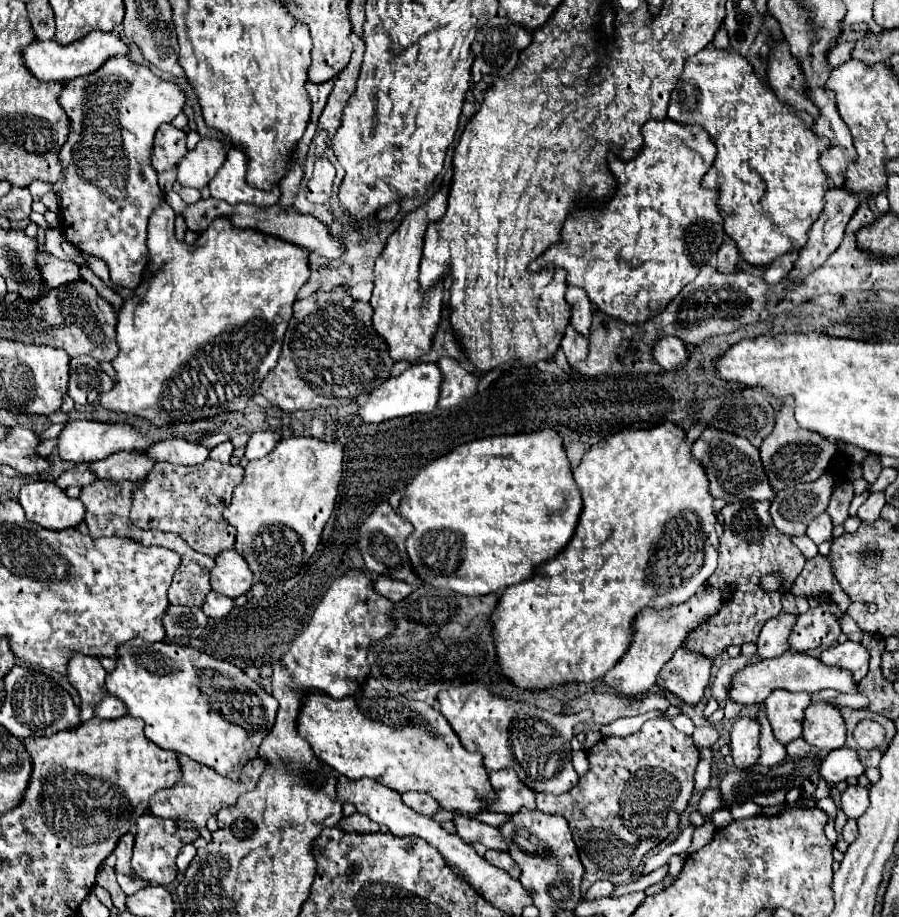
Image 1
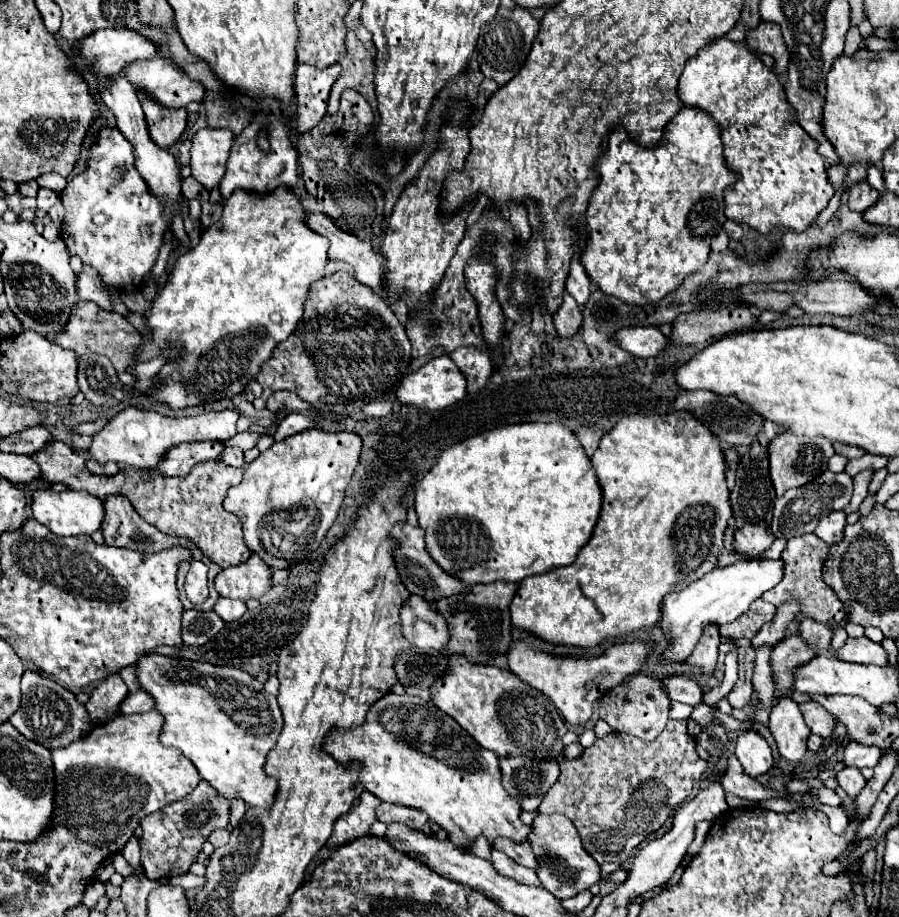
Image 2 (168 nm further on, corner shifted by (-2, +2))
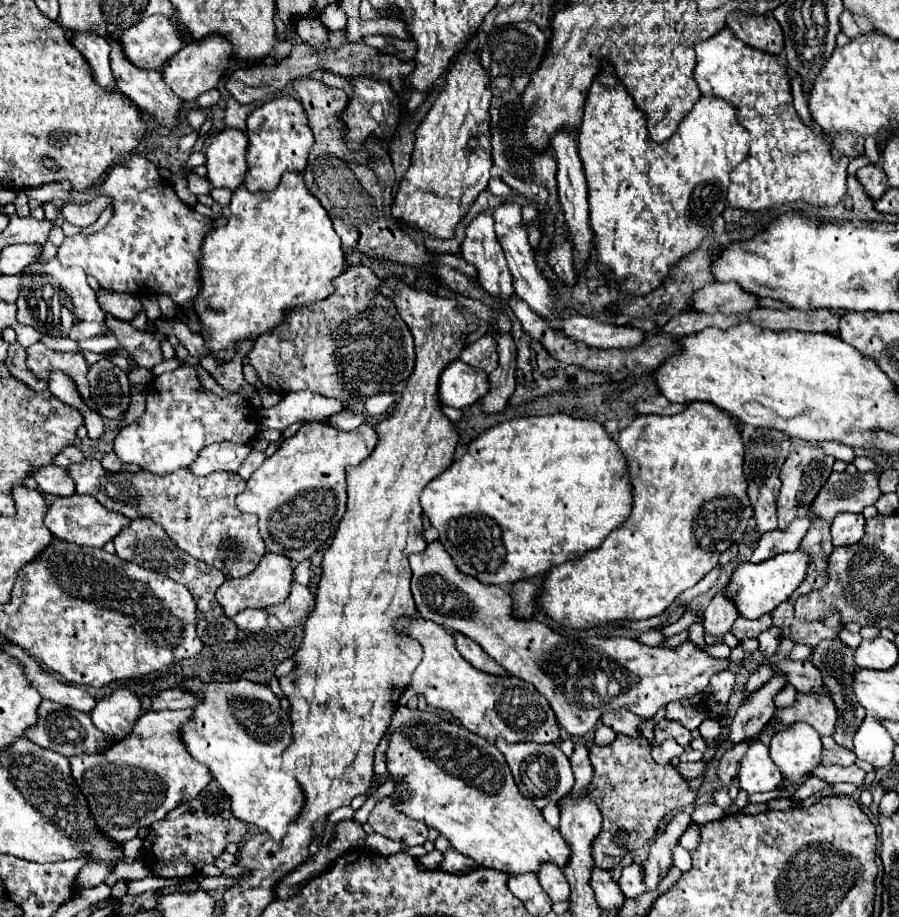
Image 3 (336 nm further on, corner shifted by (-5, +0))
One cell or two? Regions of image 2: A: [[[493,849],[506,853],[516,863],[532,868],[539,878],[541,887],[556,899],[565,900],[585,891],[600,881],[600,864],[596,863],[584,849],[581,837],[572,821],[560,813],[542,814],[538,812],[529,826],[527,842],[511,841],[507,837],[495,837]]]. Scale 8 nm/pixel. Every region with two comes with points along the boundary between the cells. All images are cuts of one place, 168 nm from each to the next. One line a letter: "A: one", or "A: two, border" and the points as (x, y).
A: two, border (527, 842), (535, 857), (535, 869)

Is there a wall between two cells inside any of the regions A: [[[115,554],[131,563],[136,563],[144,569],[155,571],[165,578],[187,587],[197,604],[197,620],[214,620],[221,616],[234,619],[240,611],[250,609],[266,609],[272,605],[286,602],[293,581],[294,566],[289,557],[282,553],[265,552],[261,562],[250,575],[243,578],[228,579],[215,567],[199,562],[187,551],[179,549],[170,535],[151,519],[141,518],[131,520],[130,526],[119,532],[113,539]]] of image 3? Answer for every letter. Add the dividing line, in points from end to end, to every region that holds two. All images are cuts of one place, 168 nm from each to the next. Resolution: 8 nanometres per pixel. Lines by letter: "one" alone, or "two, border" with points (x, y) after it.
A: two, border (228, 580), (215, 591), (215, 599), (222, 608), (224, 615)

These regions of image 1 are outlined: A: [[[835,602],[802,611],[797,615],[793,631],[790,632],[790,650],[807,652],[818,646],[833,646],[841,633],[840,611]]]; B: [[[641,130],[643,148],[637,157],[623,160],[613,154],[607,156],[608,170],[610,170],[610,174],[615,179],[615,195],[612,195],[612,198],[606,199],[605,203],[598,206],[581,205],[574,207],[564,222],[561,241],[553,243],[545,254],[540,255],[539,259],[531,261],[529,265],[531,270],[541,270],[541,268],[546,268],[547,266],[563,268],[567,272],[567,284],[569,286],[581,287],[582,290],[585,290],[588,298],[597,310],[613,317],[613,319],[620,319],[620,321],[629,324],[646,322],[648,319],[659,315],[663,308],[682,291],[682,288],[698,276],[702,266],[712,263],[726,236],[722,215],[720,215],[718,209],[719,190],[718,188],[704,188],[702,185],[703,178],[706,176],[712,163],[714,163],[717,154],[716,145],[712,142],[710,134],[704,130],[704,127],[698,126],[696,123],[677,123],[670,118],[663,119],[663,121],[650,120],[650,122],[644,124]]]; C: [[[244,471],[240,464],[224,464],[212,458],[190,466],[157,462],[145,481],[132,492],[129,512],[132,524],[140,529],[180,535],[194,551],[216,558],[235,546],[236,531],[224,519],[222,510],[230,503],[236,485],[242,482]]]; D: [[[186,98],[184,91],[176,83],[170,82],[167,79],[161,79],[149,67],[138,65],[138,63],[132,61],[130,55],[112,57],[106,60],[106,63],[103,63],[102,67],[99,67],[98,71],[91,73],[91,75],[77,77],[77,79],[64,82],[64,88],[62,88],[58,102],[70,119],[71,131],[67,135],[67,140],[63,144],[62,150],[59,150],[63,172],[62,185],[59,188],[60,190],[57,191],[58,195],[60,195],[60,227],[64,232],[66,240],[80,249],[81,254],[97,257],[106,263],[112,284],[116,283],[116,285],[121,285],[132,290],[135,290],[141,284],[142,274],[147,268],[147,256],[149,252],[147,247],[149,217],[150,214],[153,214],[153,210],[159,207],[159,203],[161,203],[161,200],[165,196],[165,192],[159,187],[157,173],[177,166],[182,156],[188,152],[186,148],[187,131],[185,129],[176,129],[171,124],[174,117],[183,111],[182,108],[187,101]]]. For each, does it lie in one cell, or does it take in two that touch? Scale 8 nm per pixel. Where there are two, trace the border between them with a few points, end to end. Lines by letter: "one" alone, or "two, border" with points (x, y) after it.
A: one
B: one
C: one
D: two, border (170, 124), (162, 124), (153, 136), (149, 159), (151, 166), (157, 172)

